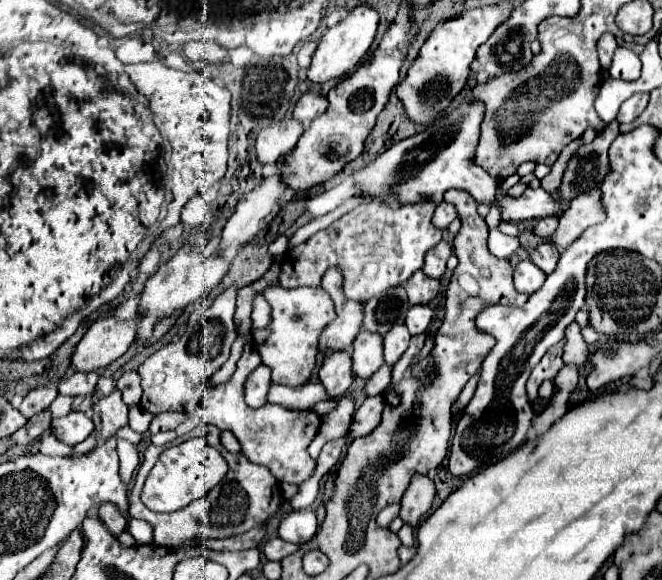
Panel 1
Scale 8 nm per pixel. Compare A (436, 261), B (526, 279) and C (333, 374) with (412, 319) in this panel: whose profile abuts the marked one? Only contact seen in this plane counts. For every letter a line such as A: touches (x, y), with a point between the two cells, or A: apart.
A: apart
B: apart
C: apart

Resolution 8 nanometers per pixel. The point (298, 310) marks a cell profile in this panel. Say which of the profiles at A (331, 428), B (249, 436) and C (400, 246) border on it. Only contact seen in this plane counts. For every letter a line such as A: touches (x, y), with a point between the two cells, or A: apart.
A: apart
B: touches (257, 351)
C: touches (298, 286)

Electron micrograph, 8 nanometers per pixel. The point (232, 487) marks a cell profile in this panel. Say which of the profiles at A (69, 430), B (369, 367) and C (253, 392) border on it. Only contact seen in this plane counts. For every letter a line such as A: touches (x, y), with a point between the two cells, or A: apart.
A: apart
B: apart
C: apart

